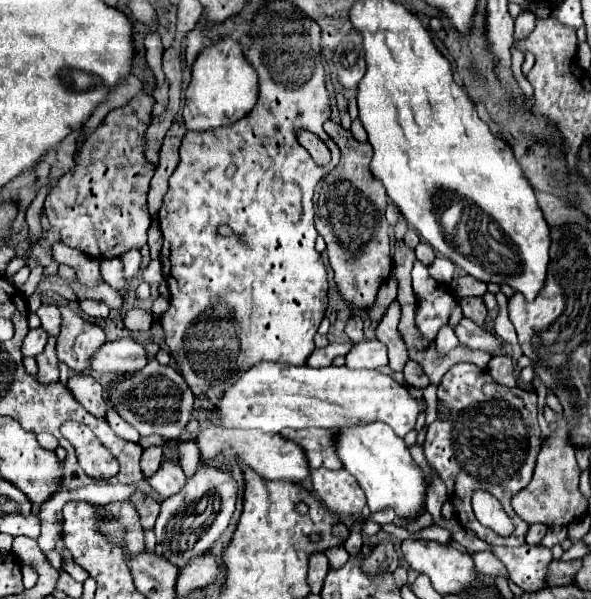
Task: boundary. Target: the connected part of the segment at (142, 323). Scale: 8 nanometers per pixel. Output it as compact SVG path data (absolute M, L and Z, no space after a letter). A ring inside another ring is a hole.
M133 308L127 312L124 325L131 331L149 331L153 322L152 314L141 308Z

